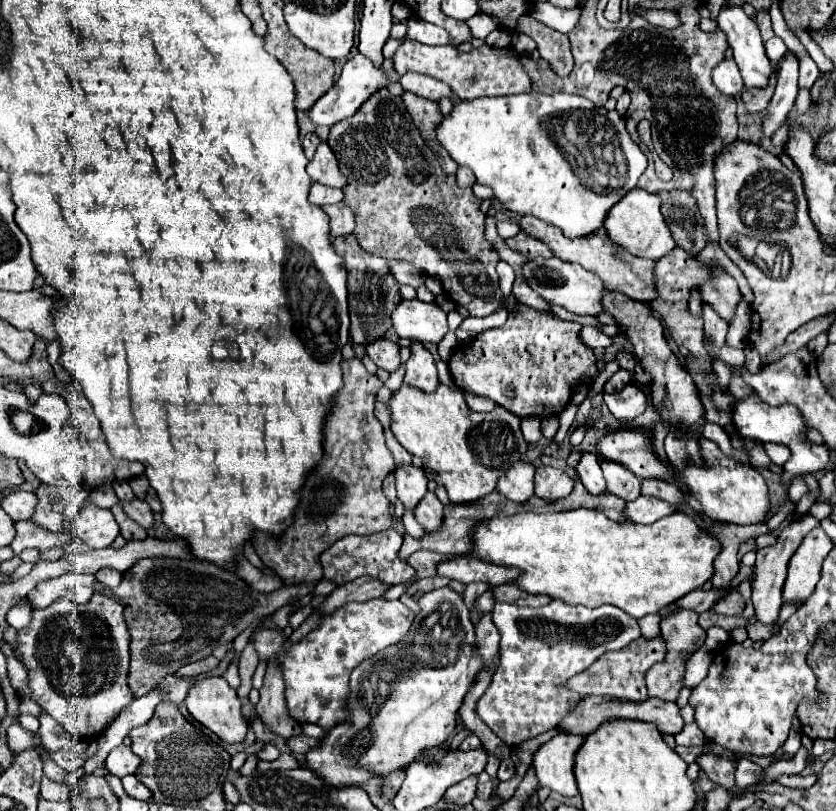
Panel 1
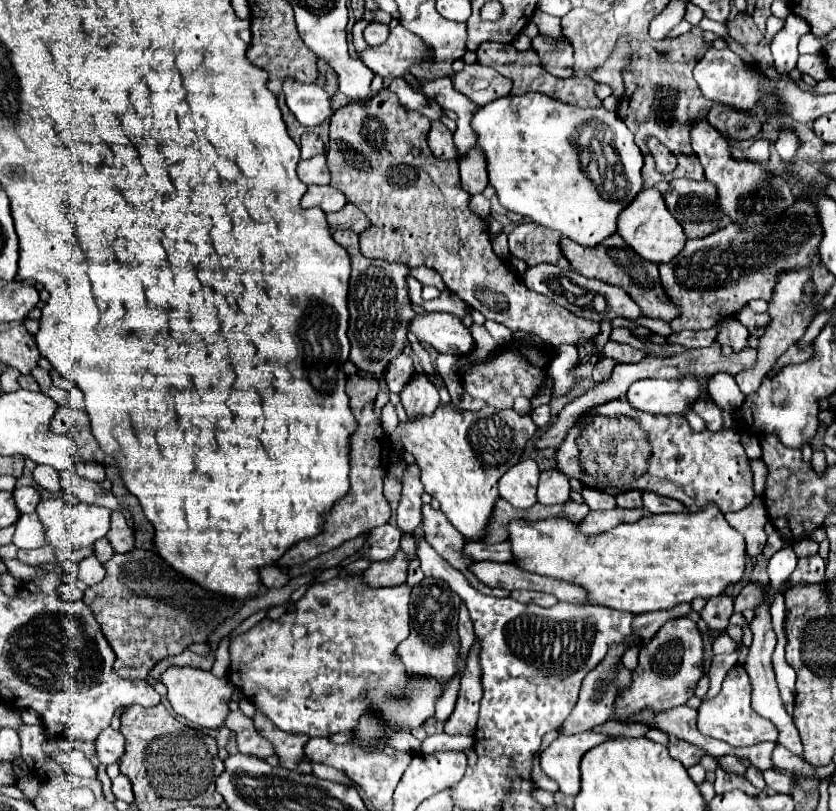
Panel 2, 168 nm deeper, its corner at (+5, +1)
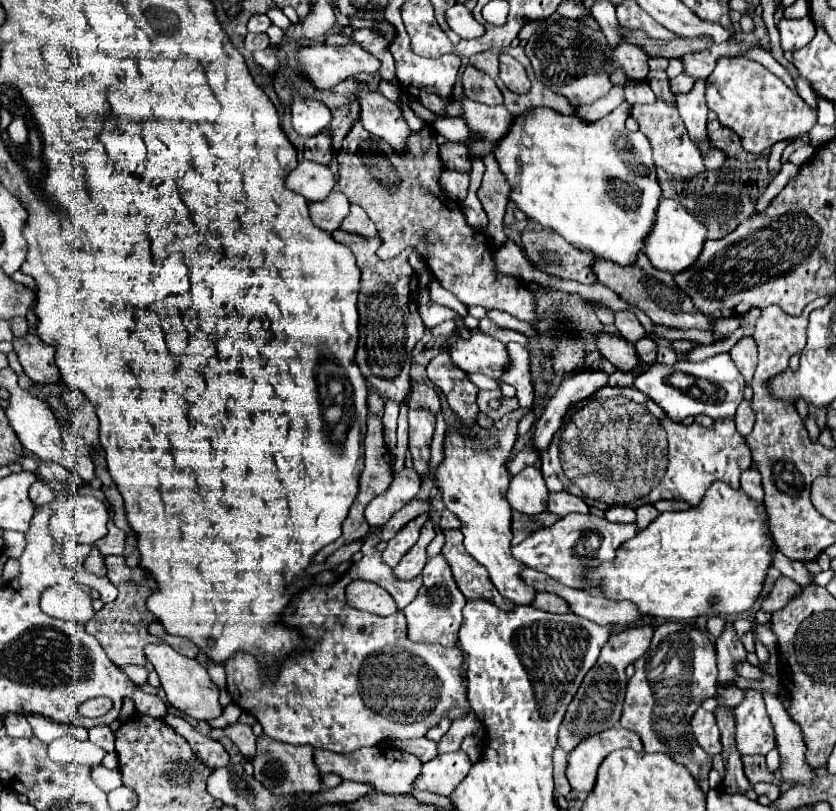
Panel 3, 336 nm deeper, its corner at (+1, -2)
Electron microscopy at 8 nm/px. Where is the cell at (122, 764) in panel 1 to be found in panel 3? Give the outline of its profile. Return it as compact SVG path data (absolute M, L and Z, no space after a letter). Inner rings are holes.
M94 725L88 729L88 739L98 745L104 747L108 753L114 751L114 733L110 731L108 725Z

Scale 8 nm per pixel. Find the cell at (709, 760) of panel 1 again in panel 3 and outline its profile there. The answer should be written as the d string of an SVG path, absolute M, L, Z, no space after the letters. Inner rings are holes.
M754 755L752 757L744 757L742 763L744 763L746 777L748 777L748 781L752 785L758 783L758 781L768 781L768 783L774 783L774 785L780 785L782 783L774 773L768 771L764 757L754 757Z

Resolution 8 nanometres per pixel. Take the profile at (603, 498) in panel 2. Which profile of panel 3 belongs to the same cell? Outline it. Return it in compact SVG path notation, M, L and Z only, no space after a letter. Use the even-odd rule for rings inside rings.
M610 507L606 511L606 519L612 523L634 523L636 511L630 507Z

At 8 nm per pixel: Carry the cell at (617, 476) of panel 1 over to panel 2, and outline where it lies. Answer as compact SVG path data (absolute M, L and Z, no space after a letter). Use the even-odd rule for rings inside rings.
M628 490L616 494L616 504L620 508L642 508L642 492L640 490Z

